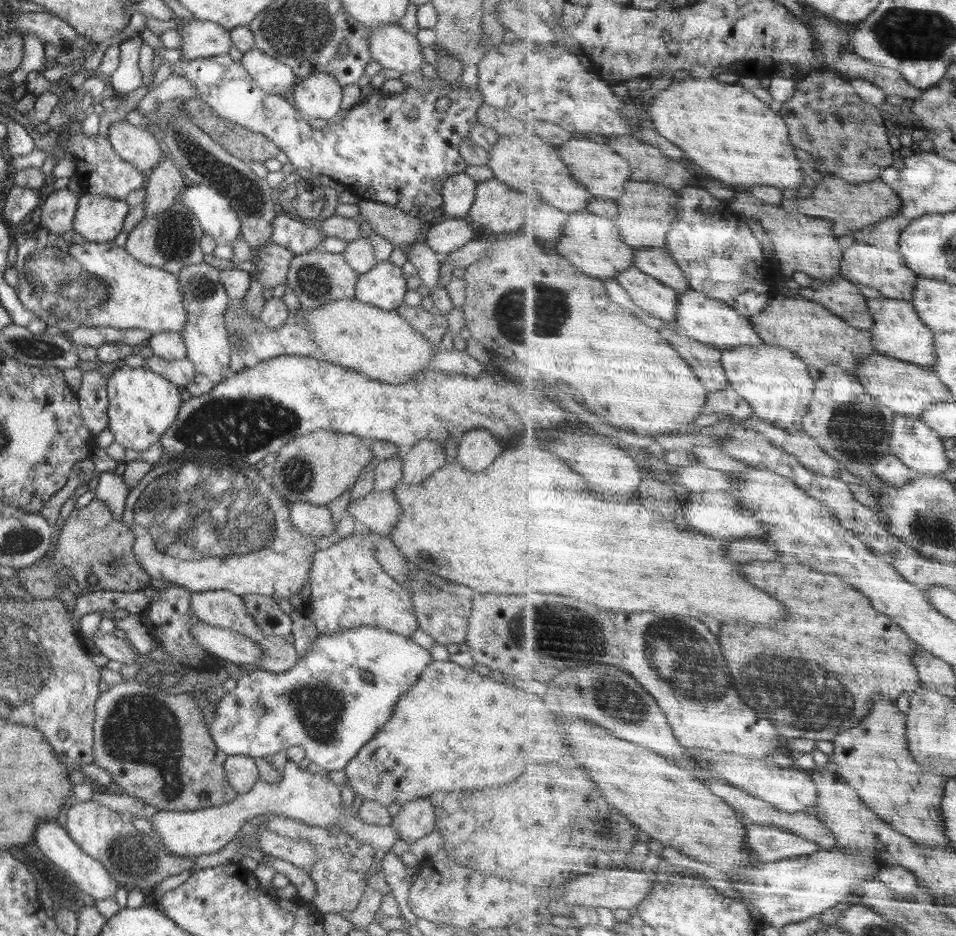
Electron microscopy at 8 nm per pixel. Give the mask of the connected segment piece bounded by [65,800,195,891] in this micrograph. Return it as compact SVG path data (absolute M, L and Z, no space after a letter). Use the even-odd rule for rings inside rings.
M93 800L73 803L66 816L65 829L74 843L85 854L98 860L127 891L156 888L162 880L192 870L195 866L194 858L170 854L159 836L138 832L124 815Z

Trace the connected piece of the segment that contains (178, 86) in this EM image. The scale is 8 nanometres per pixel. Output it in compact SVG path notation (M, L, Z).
M172 75L164 80L161 84L150 87L149 91L144 95L138 105L138 112L151 115L160 104L176 99L188 99L198 96L198 90L182 76Z

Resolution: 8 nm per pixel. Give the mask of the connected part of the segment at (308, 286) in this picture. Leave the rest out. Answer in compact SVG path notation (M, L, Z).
M317 249L292 258L286 276L286 285L296 294L303 308L318 308L334 300L354 299L358 276L359 272L350 267L342 253L330 253Z

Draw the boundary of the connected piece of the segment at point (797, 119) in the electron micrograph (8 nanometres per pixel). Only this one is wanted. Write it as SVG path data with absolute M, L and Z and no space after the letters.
M825 68L817 70L808 77L800 78L797 87L798 92L794 94L794 98L778 105L779 111L790 125L792 142L812 154L817 160L824 160L829 173L859 185L877 181L890 166L895 164L898 155L892 148L886 119L880 114L880 106L867 103L862 95L858 94L850 77L846 77L838 70Z

